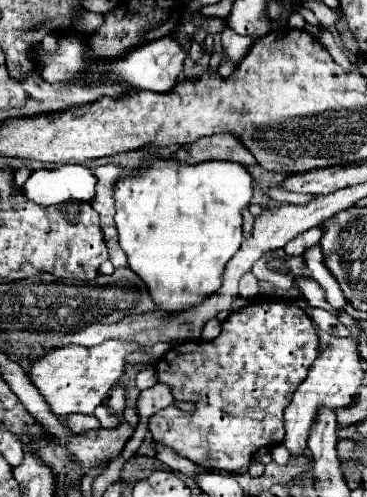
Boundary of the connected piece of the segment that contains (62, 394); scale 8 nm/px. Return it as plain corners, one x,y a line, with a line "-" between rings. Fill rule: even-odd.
105,341
97,347
79,347
79,345
69,345
69,347
61,347
61,349
53,349
49,351
45,357
35,359
31,369
27,371
31,383
37,387
37,391
43,395
43,399
47,401
49,409
53,415
71,415
71,413
83,413
83,415
93,415
95,407
101,405
107,397
111,387
119,381
119,377
123,375
123,365
125,365
125,357
133,351
143,351
143,353
151,353
151,355
165,355
171,349
169,342
159,342
153,347
145,348
135,345
135,343
127,343
127,341

